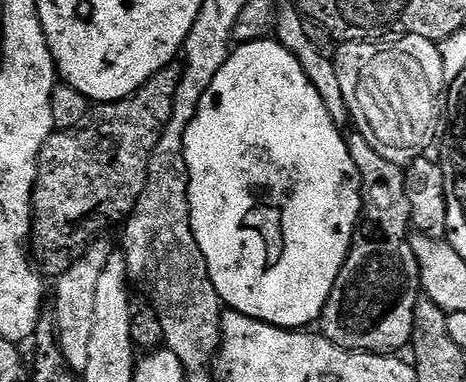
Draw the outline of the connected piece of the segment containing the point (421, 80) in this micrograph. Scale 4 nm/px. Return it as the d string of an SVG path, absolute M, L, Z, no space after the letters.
M397 37L388 43L377 44L347 41L336 46L333 66L339 75L339 88L343 91L343 99L356 132L361 133L363 139L367 139L367 143L371 143L371 147L383 155L383 159L407 167L416 157L426 156L430 152L429 148L436 137L438 140L443 125L443 94L447 89L438 42L422 37Z

